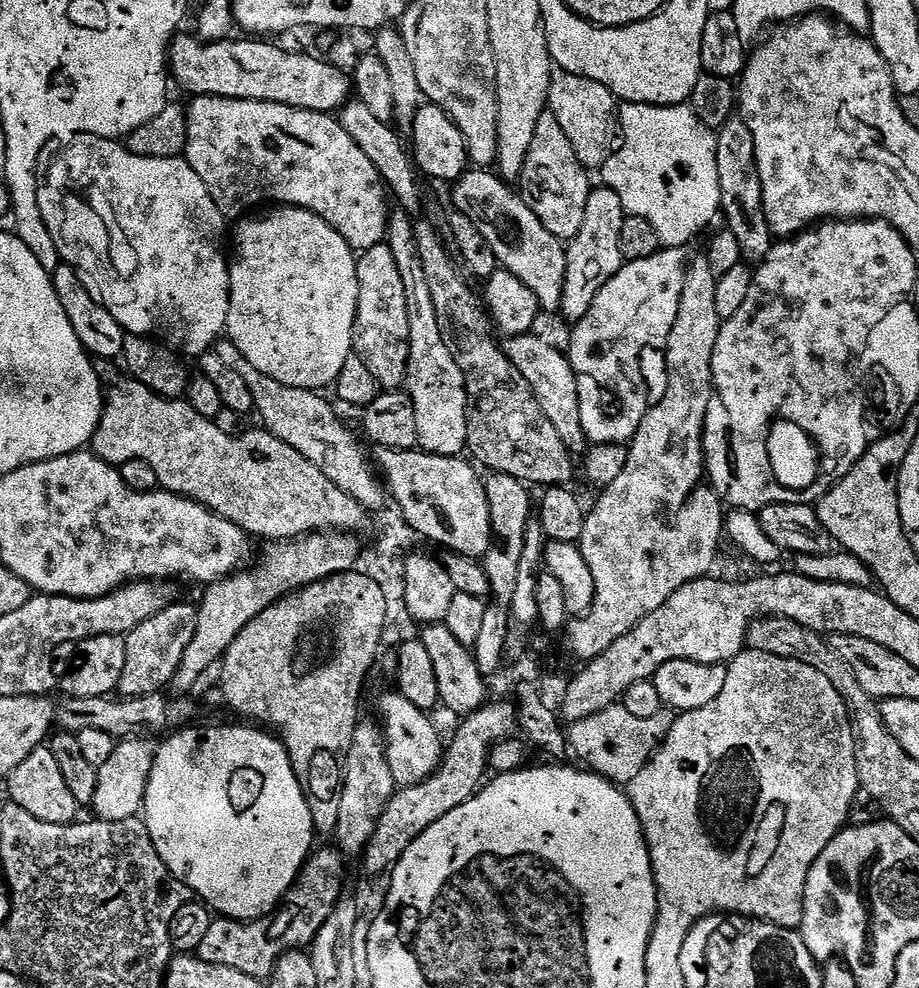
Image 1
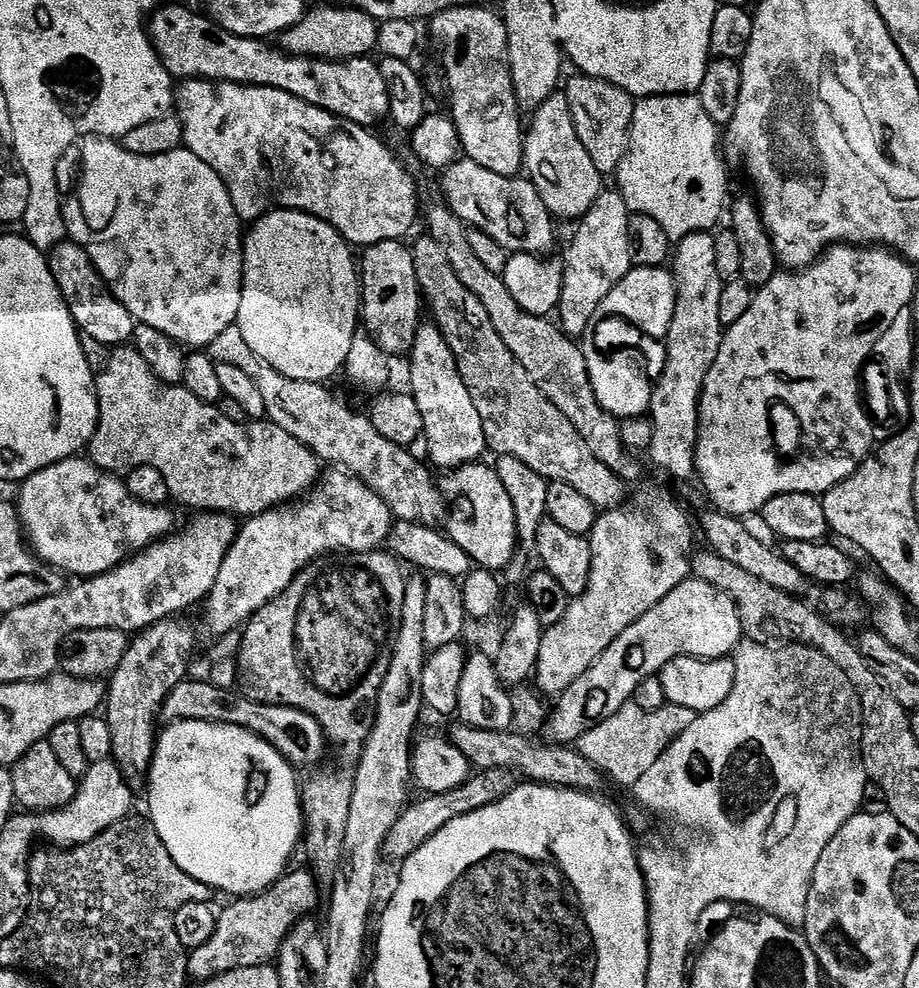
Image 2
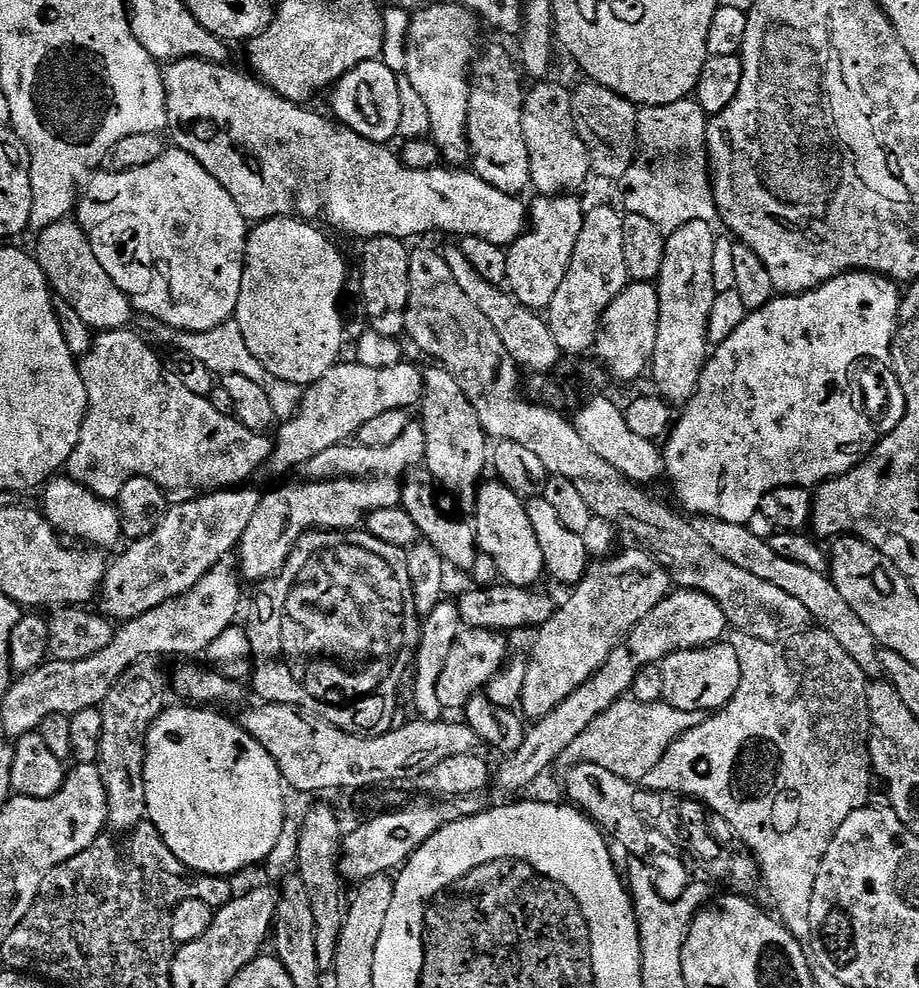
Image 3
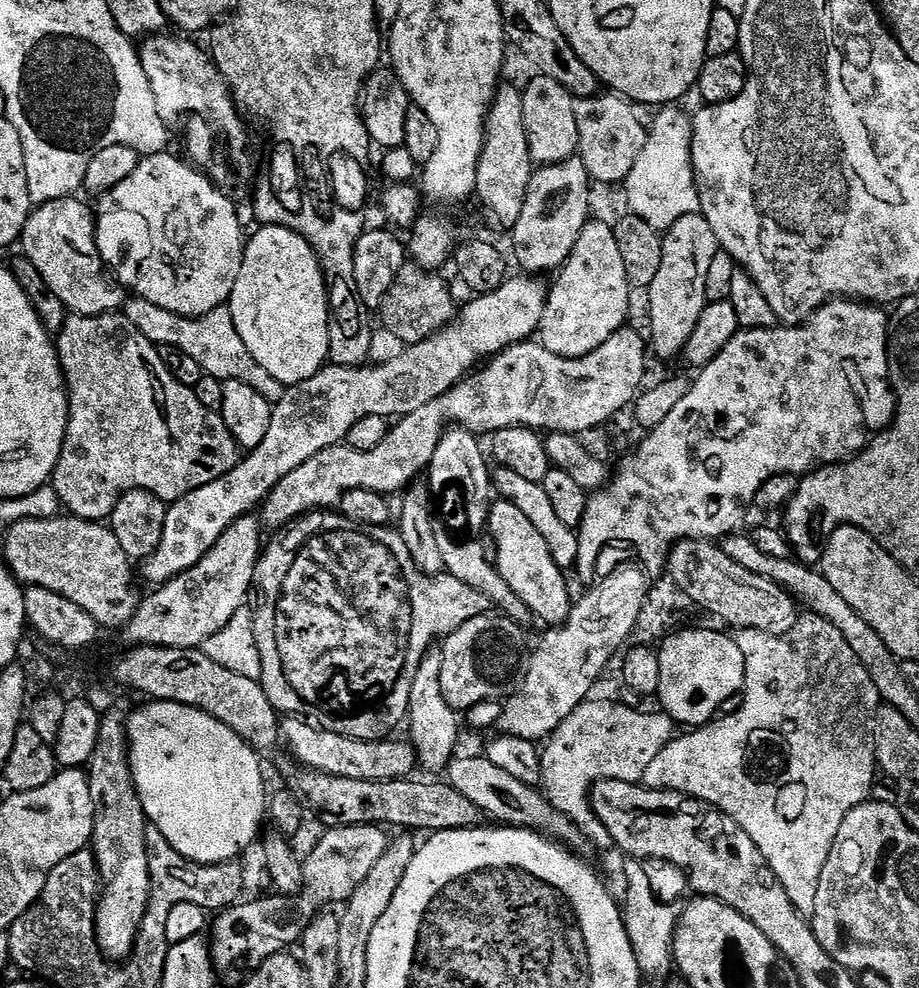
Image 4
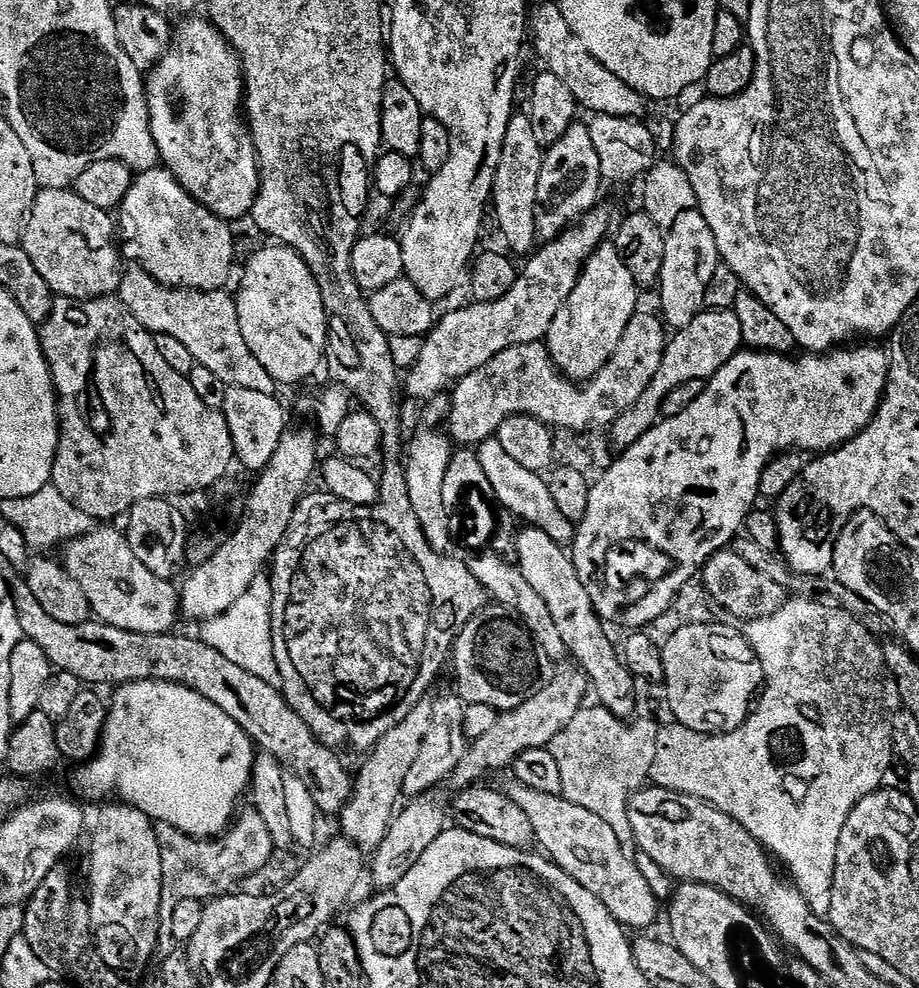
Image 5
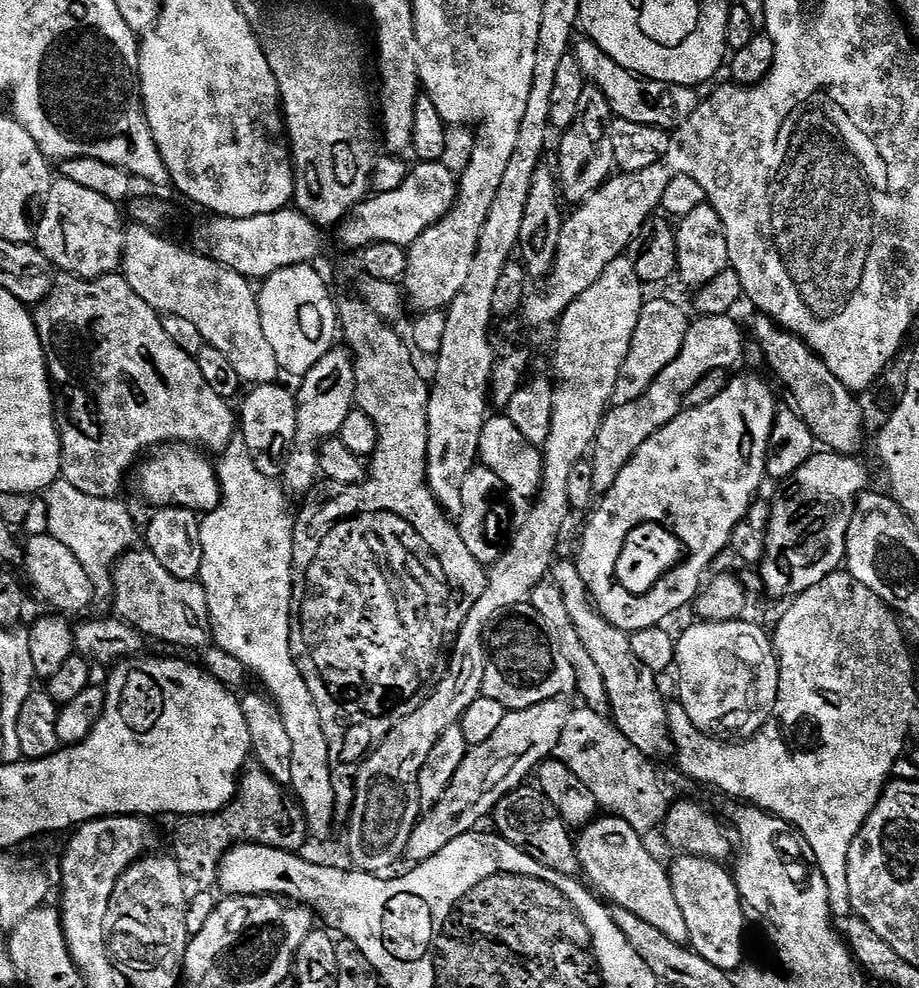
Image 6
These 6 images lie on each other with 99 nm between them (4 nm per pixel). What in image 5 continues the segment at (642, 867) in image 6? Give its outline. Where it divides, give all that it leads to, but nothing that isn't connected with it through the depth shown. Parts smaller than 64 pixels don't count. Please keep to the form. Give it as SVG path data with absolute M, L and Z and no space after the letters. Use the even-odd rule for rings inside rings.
M512 782L506 788L508 797L518 806L522 807L526 816L530 818L531 825L534 826L537 843L539 847L544 847L548 851L548 856L552 859L551 863L555 867L565 871L588 896L596 896L604 905L608 913L623 924L625 929L648 928L660 916L660 900L657 889L653 888L647 878L643 876L642 870L636 864L636 856L628 853L624 849L624 844L620 841L617 825L603 820L594 810L586 810L586 806L578 806L570 802L563 794L540 793L538 790L531 789L530 786Z

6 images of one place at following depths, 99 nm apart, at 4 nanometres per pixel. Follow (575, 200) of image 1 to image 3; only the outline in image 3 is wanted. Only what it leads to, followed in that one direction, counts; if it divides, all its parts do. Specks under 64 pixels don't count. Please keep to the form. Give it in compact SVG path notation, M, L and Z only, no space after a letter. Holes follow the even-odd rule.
M536 82L533 88L527 89L524 97L524 113L522 114L522 130L526 138L526 150L530 158L530 174L532 175L531 187L537 188L540 194L560 194L571 184L584 180L590 176L588 151L582 142L582 138L576 129L576 123L572 117L572 93L560 84L544 84L548 82Z

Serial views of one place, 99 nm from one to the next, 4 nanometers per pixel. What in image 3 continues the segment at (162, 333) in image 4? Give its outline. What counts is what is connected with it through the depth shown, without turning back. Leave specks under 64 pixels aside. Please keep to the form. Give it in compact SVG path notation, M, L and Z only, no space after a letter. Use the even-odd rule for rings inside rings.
M149 316L143 317L142 323L144 323L143 331L145 333L153 332L162 343L173 344L174 347L181 348L190 359L197 360L202 367L209 368L212 372L218 372L217 374L245 375L246 378L250 378L250 381L256 382L269 395L273 414L277 421L287 420L299 408L302 395L301 385L291 384L270 374L270 370L266 370L266 366L262 366L262 362L258 362L258 358L254 358L254 354L250 354L250 346L246 346L246 342L242 338L242 330L236 325L235 319L230 319L226 323L210 329L209 332L180 332Z

